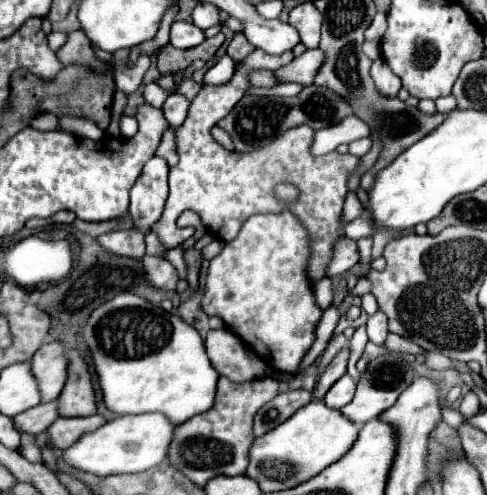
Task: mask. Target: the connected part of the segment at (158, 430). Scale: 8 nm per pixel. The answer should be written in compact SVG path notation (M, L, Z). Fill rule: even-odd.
M143 413L143 415L121 415L93 433L83 435L75 445L65 451L67 465L95 473L99 477L121 475L121 473L139 473L147 471L165 461L169 439L173 439L175 425L165 419L161 413Z

